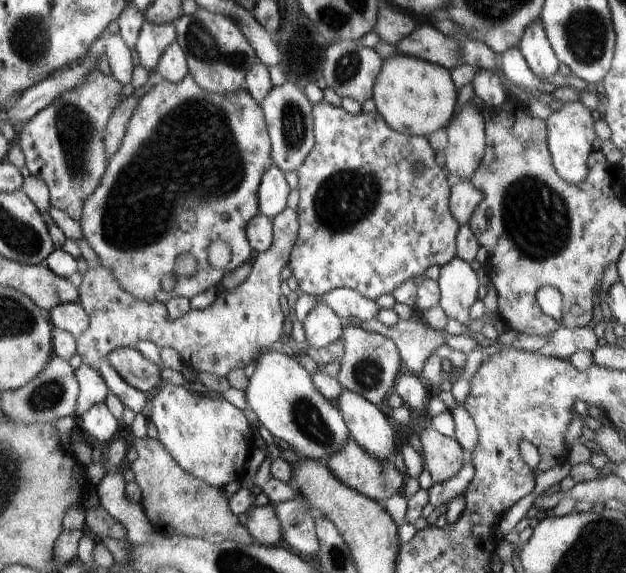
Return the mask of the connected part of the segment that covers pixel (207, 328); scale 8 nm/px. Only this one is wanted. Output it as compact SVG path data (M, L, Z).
M291 208L281 211L275 218L272 218L273 240L270 247L262 253L255 253L251 258L252 265L250 274L244 282L232 290L224 290L217 295L217 300L209 308L203 310L191 309L180 319L170 319L166 306L161 303L148 304L144 300L137 300L133 295L125 292L117 282L117 279L109 270L99 263L98 267L89 269L84 275L82 282L78 286L80 289L80 305L89 315L88 331L82 333L75 342L77 348L75 353L81 357L84 364L98 369L104 356L111 351L121 347L133 347L140 339L146 339L157 345L159 348L172 347L181 355L184 365L195 369L198 372L212 373L218 377L226 377L232 370L244 370L247 365L257 359L260 352L278 347L280 339L286 334L289 324L284 317L280 305L280 284L282 279L280 273L289 262L289 255L293 245L296 243L298 233L300 233L300 220L297 213Z

